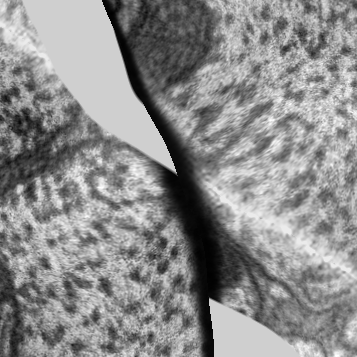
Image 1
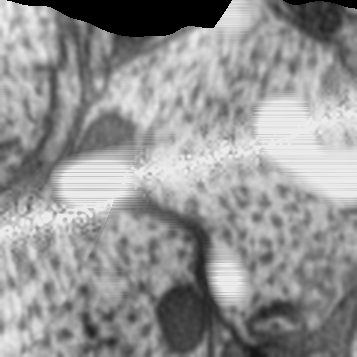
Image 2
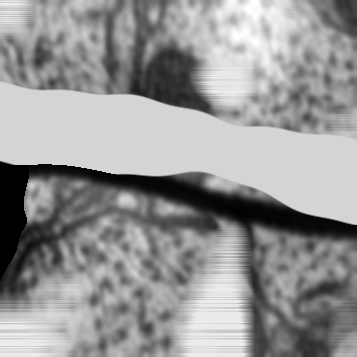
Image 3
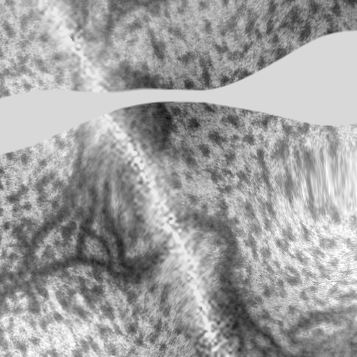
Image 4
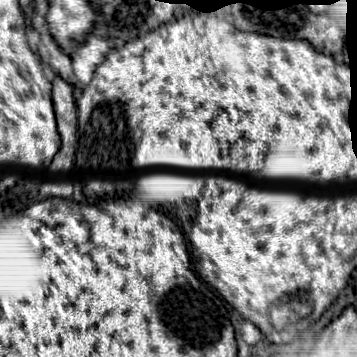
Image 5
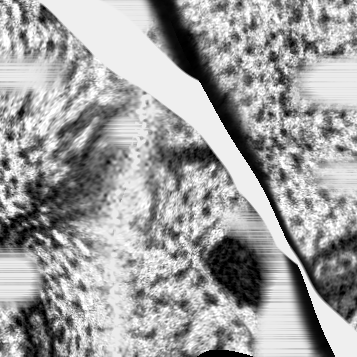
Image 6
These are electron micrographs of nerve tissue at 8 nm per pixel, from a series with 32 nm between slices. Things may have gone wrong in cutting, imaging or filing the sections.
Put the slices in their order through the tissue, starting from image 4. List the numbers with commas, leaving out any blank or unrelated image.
4, 2, 3, 6, 5, 1

